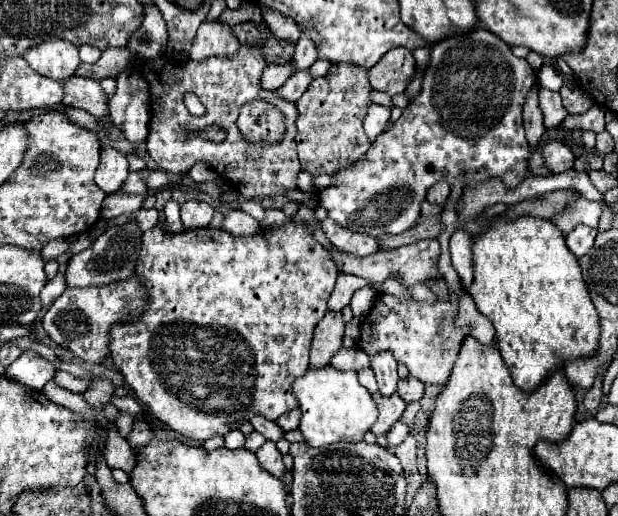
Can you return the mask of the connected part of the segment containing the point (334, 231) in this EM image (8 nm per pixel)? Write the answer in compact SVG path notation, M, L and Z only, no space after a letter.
M329 217L323 221L323 231L325 231L327 239L339 251L343 251L343 253L351 253L351 255L357 255L357 257L367 257L367 255L379 251L379 245L377 245L375 237L361 235L361 233L349 231L349 229L343 229L335 221L331 221Z

